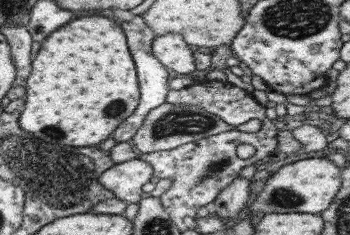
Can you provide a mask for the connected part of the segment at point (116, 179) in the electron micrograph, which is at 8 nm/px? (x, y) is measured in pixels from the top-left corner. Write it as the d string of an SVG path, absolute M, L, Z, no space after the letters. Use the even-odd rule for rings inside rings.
M131 160L116 164L101 177L105 188L115 192L125 202L140 204L148 195L151 180L156 176L153 164L145 160Z

